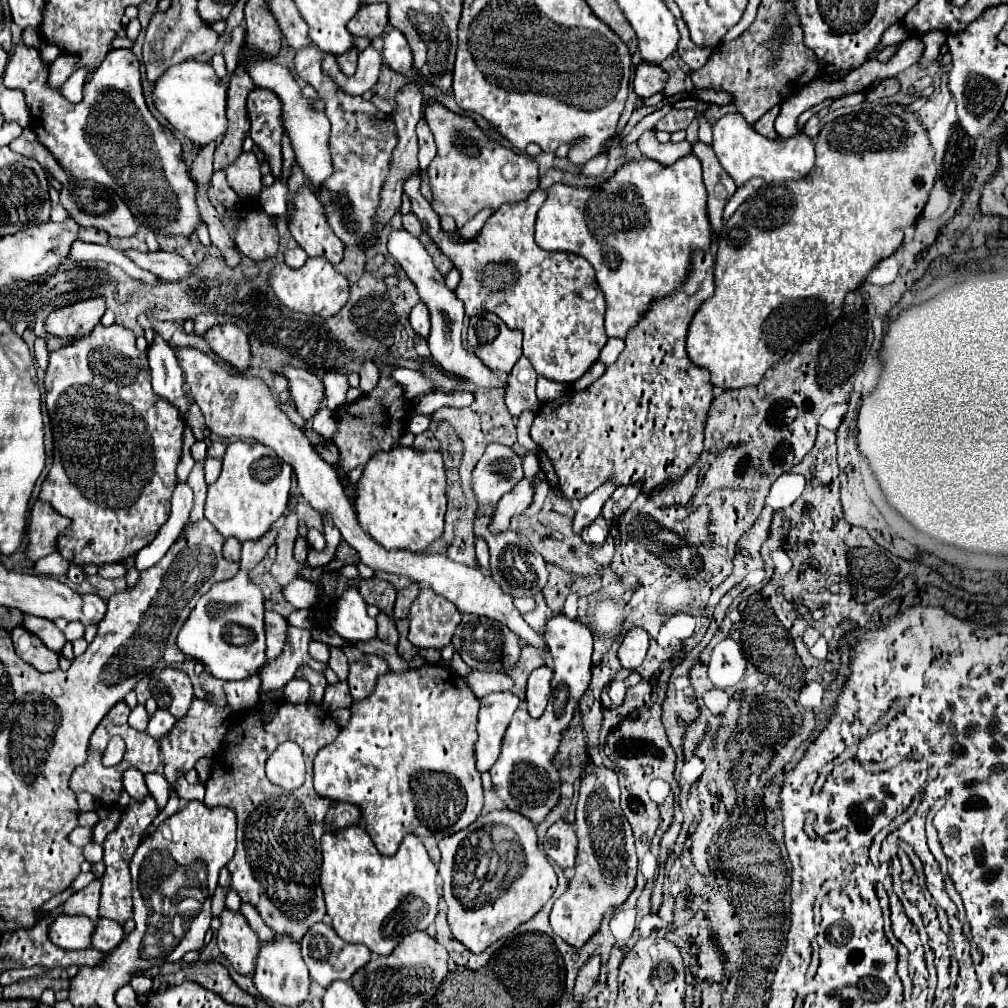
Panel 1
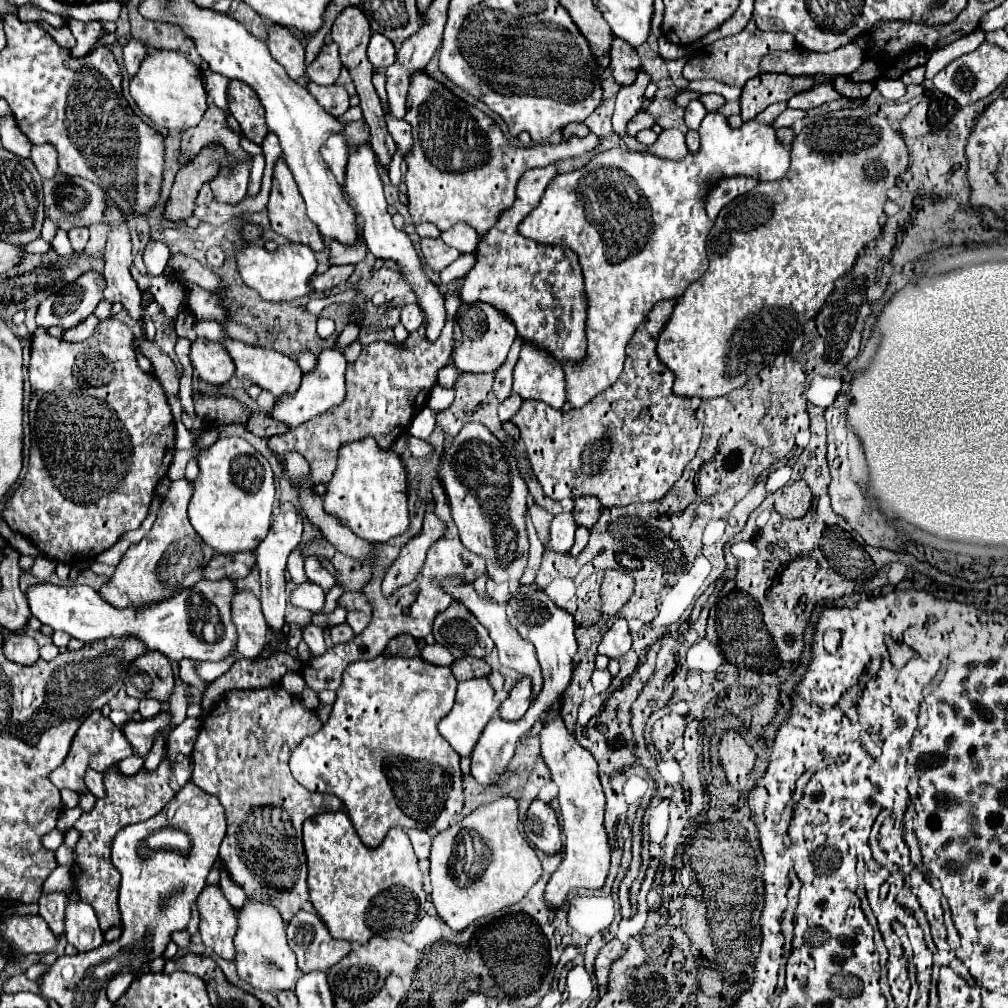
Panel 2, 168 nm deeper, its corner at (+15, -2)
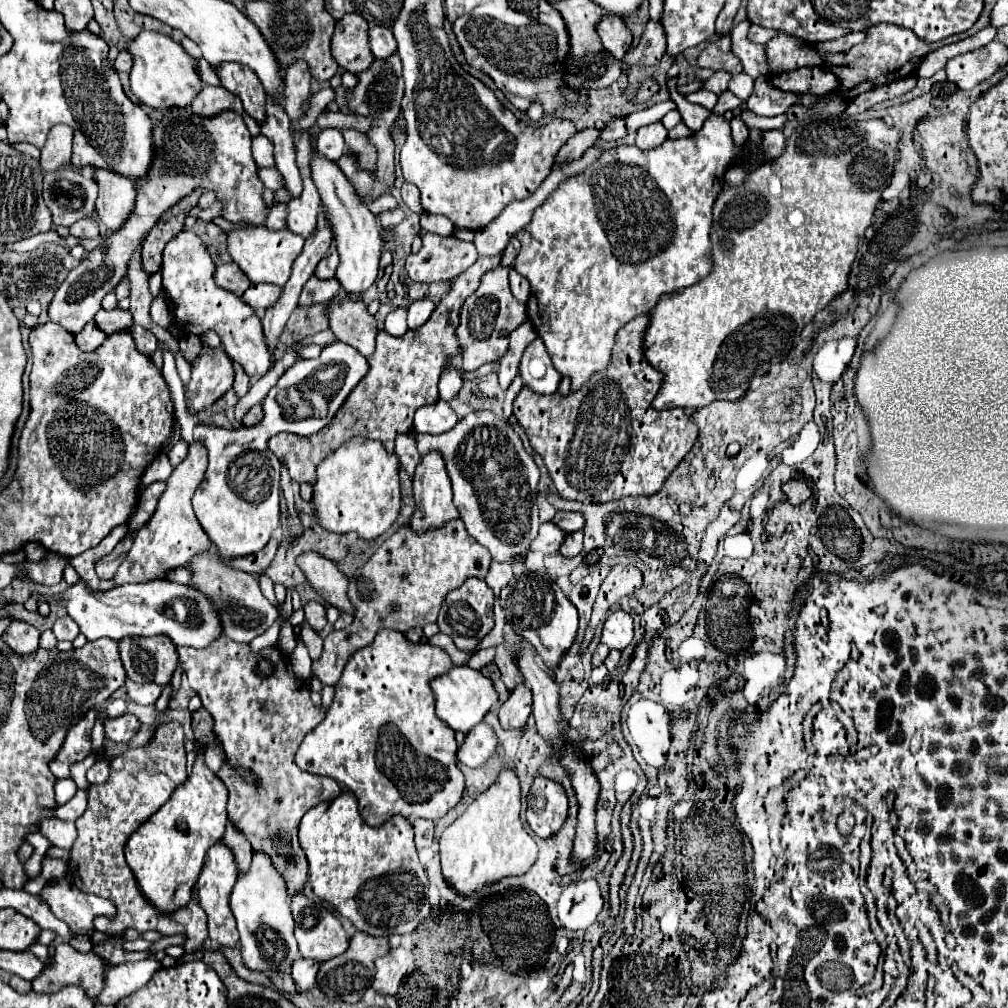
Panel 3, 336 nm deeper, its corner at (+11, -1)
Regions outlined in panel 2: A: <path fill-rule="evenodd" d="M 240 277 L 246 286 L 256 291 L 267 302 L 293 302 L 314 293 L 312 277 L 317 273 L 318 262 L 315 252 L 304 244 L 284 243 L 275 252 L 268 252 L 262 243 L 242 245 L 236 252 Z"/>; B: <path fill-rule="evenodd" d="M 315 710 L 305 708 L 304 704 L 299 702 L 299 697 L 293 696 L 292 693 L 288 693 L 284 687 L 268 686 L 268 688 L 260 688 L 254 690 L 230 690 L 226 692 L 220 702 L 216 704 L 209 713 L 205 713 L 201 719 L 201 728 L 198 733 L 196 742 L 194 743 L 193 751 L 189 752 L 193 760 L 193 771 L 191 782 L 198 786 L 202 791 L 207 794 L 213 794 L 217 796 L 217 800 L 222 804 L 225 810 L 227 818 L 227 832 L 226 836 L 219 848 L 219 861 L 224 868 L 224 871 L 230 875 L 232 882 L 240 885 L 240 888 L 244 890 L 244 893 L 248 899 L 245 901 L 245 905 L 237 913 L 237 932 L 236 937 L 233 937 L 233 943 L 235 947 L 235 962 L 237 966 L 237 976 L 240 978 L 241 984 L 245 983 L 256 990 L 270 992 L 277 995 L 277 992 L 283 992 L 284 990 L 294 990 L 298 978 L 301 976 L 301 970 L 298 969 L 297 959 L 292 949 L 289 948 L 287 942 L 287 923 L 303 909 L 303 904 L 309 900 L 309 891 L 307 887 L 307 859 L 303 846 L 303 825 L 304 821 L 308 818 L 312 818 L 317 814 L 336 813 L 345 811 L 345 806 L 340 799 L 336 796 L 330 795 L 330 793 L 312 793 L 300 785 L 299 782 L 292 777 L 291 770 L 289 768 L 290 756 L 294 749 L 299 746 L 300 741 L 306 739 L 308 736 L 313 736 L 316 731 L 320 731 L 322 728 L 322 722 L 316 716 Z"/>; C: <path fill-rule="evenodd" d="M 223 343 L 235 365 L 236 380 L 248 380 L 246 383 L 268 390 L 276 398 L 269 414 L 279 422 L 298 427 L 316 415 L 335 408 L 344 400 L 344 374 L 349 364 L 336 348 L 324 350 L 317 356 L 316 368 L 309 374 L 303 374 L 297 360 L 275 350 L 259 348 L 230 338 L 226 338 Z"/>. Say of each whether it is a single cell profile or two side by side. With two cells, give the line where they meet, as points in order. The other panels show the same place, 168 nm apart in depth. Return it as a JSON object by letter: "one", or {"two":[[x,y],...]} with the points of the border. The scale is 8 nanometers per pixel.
{"A":"one","B":{"two":[[248,898],[252,900],[267,900],[285,924]]},"C":{"two":[[303,374],[296,391],[286,394],[276,401]]}}

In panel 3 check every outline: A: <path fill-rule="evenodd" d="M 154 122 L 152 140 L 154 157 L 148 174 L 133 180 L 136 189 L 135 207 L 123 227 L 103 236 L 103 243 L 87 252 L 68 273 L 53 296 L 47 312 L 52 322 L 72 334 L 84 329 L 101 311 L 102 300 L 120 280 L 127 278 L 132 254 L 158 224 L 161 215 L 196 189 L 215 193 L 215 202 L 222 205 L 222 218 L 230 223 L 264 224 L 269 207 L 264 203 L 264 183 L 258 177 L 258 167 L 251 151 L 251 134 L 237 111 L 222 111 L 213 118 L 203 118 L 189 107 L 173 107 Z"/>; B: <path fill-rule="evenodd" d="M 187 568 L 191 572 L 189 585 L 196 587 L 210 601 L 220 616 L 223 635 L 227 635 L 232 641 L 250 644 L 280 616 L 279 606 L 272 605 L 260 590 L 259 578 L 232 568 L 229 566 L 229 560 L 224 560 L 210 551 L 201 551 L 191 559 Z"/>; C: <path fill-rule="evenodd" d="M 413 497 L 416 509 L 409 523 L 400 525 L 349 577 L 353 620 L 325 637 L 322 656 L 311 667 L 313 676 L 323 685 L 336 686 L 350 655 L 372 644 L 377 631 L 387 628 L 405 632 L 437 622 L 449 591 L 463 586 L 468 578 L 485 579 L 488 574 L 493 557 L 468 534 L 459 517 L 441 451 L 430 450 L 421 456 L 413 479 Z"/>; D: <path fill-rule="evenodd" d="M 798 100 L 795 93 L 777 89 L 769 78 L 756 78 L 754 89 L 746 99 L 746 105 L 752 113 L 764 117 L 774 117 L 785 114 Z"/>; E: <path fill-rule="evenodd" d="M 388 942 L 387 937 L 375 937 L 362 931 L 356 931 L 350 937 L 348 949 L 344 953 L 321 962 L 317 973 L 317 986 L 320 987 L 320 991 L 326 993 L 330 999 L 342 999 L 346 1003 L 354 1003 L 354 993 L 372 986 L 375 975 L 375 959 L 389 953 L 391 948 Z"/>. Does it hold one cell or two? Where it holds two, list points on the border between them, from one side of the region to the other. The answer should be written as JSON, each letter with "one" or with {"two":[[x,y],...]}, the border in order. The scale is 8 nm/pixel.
{"A":"one","B":"one","C":{"two":[[458,516],[440,526],[431,526],[423,530],[416,530],[409,522]]},"D":"one","E":"one"}

